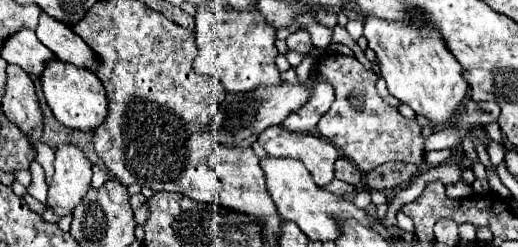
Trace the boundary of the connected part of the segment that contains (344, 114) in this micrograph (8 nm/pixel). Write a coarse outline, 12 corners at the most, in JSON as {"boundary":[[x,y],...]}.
{"boundary":[[324,54],[306,86],[336,98],[324,140],[368,172],[424,162],[416,120],[376,92],[354,56]]}

